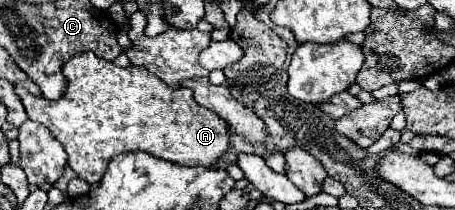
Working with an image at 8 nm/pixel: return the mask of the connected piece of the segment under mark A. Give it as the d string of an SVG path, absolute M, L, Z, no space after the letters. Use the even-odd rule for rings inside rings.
M80 53L72 57L64 65L64 77L68 79L68 91L58 101L48 101L44 97L34 97L24 87L16 87L16 93L22 99L22 105L28 113L28 117L36 123L42 123L50 129L50 133L64 145L68 153L68 165L76 171L80 179L94 185L98 183L110 159L114 155L126 153L126 151L148 151L160 159L178 163L178 165L202 165L202 167L216 167L216 161L222 159L232 141L228 135L228 123L218 117L214 111L198 105L192 97L192 91L186 87L168 87L164 81L160 81L156 75L146 71L144 67L116 67L112 61L100 59L94 53Z

